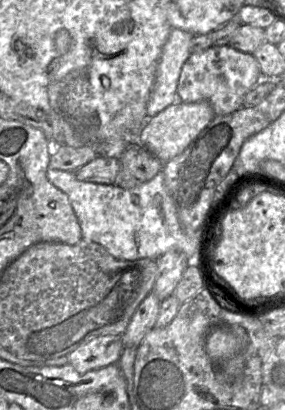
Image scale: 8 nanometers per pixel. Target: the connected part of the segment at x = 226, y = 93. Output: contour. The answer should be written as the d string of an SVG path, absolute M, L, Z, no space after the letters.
M229 45L212 46L191 53L182 67L177 86L177 100L183 103L207 101L215 116L231 114L243 107L245 95L263 79L253 54L243 53Z

